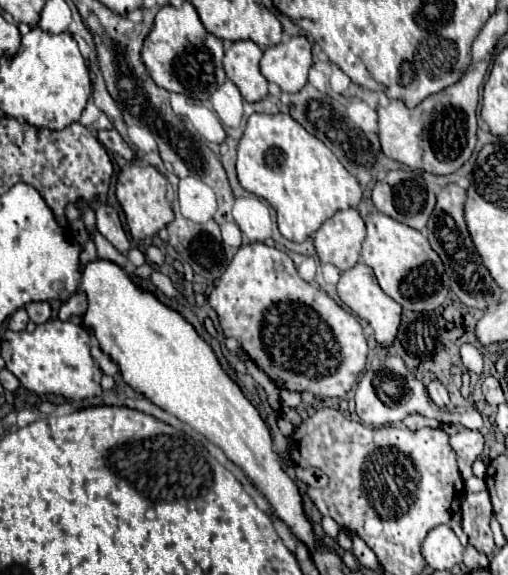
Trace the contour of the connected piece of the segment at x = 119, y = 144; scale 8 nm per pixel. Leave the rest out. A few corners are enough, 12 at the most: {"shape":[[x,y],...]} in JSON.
{"shape":[[116,129],[98,131],[98,141],[126,161],[138,161]]}

